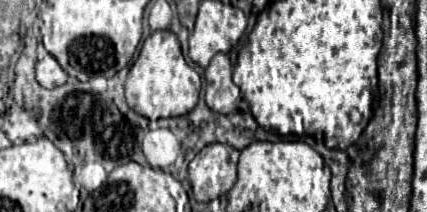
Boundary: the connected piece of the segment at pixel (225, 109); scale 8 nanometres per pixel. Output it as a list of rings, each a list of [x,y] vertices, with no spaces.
[[[218,54],[206,68],[206,104],[220,114],[230,114],[238,100],[240,90],[232,82],[230,58]]]

